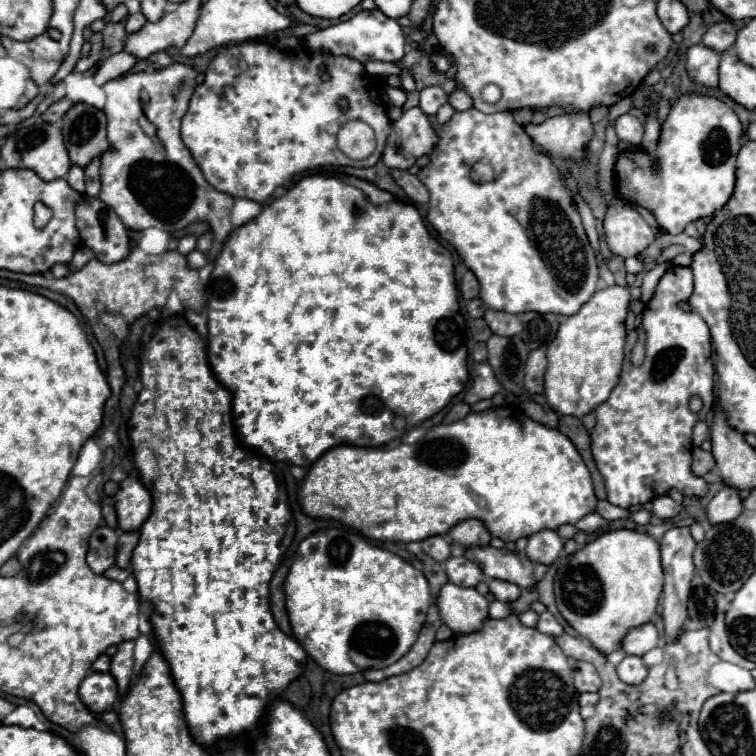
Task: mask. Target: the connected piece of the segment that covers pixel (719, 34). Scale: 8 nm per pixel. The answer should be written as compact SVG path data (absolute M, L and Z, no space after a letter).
M725 21L709 27L709 31L703 35L703 45L717 53L725 53L727 49L733 47L735 37L737 37L737 29L733 27L733 23Z

